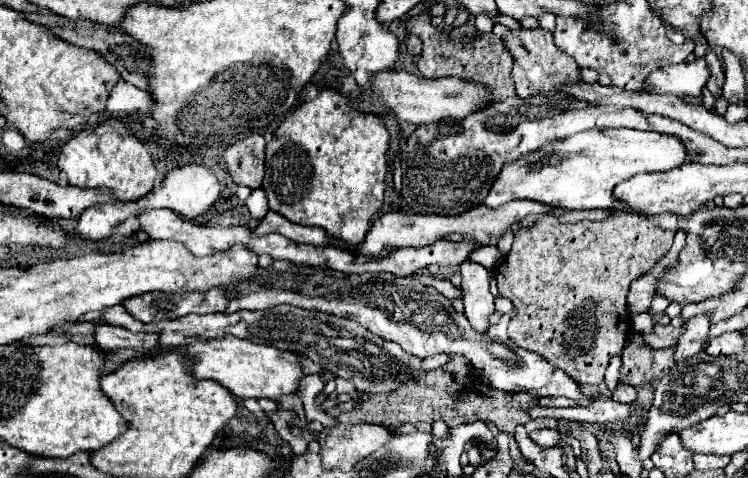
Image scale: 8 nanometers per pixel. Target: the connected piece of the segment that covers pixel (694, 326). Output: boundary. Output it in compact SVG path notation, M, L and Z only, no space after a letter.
M696 316L690 322L684 322L684 332L678 338L678 346L676 346L676 362L686 362L688 358L692 358L694 354L700 352L704 338L708 336L708 326L710 320L708 316Z

